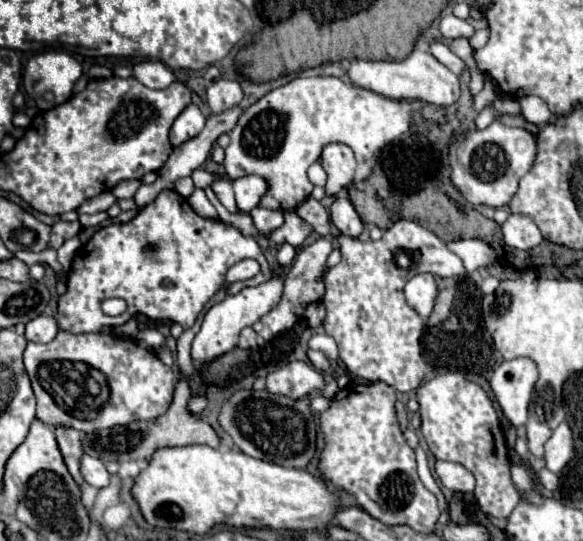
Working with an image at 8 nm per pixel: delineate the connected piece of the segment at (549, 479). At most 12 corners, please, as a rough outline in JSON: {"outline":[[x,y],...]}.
{"outline":[[549,469],[539,471],[543,487],[555,491],[559,487],[557,475]]}

